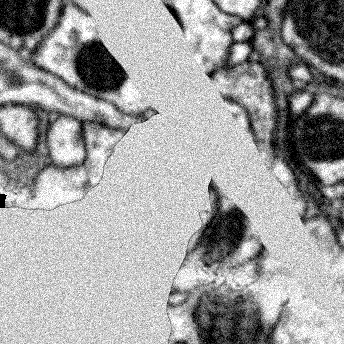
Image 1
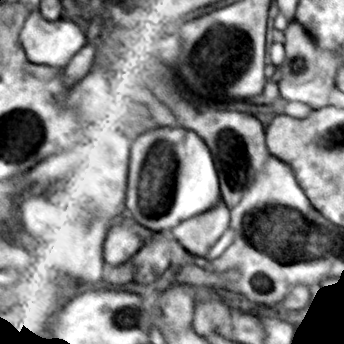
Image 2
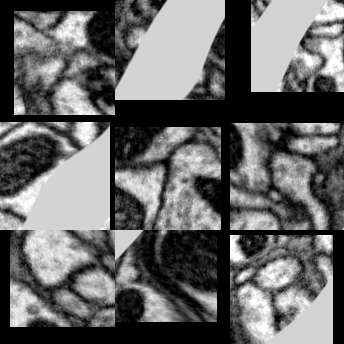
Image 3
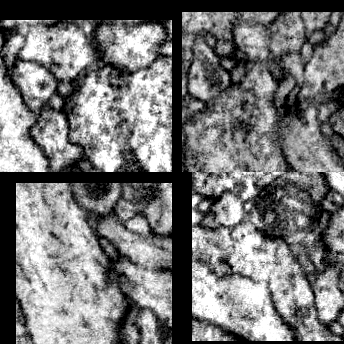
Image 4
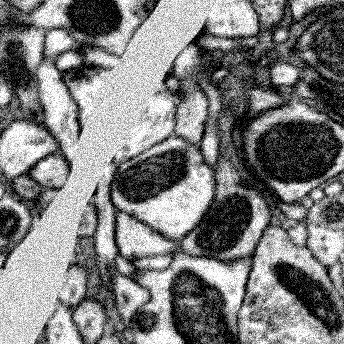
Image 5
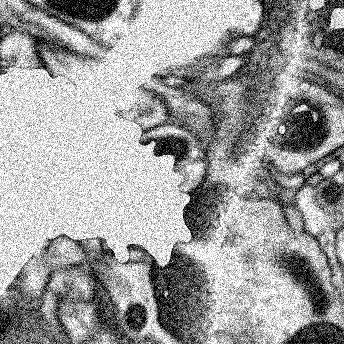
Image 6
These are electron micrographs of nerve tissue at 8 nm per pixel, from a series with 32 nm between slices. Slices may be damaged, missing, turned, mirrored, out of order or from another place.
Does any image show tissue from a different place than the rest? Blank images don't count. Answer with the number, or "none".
4

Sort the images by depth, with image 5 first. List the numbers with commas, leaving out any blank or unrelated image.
5, 3, 2, 6, 1

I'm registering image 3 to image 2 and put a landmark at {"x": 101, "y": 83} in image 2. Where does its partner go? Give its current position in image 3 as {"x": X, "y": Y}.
{"x": 314, "y": 169}

